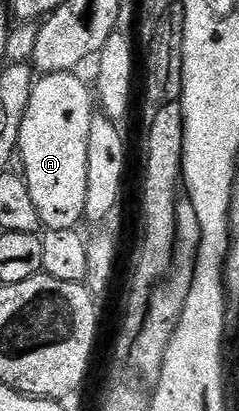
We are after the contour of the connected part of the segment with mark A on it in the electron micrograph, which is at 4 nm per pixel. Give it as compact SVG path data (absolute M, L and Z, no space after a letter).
M75 71L42 74L32 84L29 107L25 107L25 119L21 119L17 157L23 160L21 176L27 182L44 230L74 229L85 216L93 93L79 75Z

